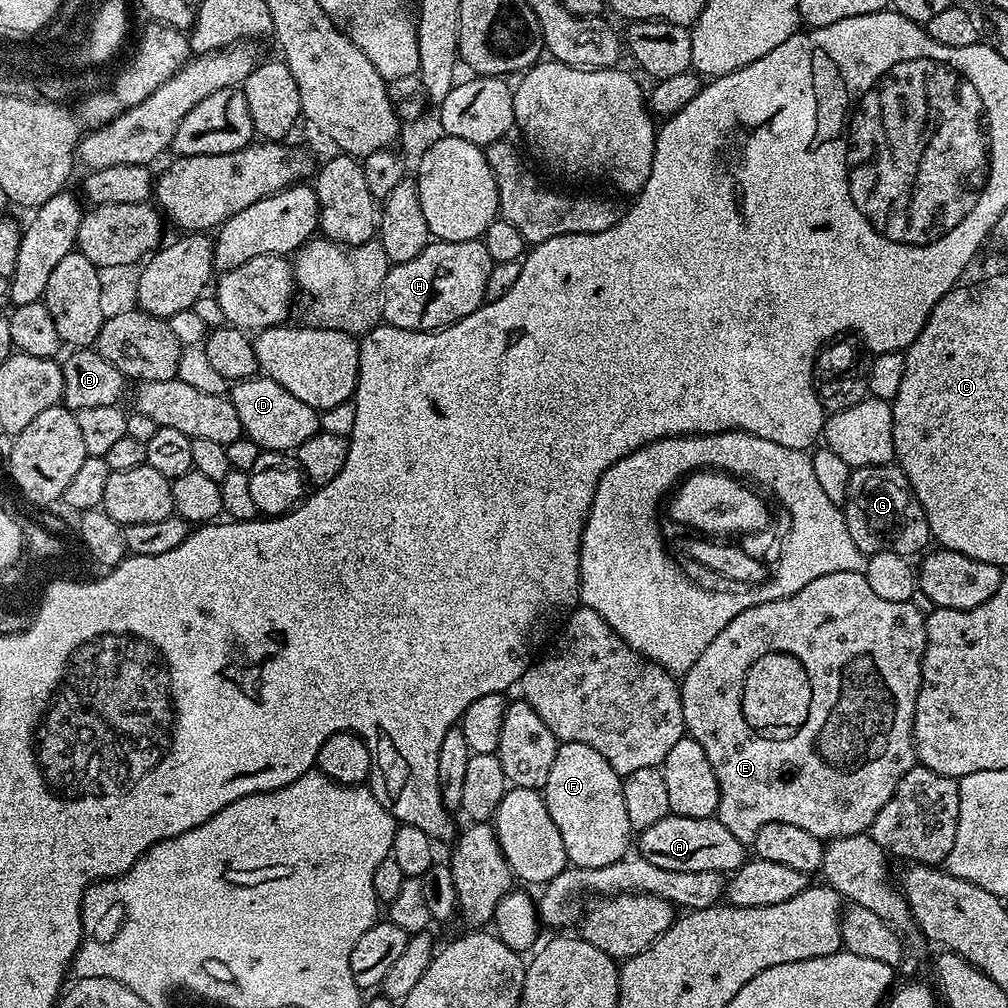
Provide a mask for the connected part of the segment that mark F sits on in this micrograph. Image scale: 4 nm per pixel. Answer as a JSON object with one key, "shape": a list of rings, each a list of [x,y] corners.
{"shape":[[[563,742],[554,754],[554,763],[550,766],[550,778],[546,778],[546,786],[542,790],[546,810],[550,810],[550,818],[554,818],[554,826],[558,826],[558,834],[562,834],[562,846],[566,846],[569,865],[577,868],[597,868],[610,866],[610,862],[618,862],[629,855],[628,843],[633,843],[634,833],[630,826],[630,818],[626,815],[626,798],[624,797],[624,781],[622,777],[598,754],[598,750],[590,750],[590,746],[582,746],[582,742]]]}

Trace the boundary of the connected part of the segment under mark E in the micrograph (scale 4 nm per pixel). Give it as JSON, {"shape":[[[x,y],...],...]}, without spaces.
{"shape":[[[835,572],[834,574],[826,574],[822,578],[814,578],[814,582],[806,582],[806,586],[802,586],[797,592],[791,592],[788,596],[778,598],[776,601],[763,602],[762,605],[751,606],[749,609],[743,610],[742,614],[738,614],[730,622],[726,622],[726,626],[716,637],[710,642],[710,646],[706,646],[706,650],[702,650],[702,654],[698,654],[698,662],[694,662],[694,666],[690,666],[690,670],[684,673],[679,681],[680,697],[682,698],[682,718],[687,735],[698,742],[698,746],[702,746],[702,750],[706,750],[706,758],[710,758],[710,766],[714,766],[714,778],[718,780],[718,790],[720,797],[718,798],[718,806],[716,807],[715,817],[722,822],[722,826],[726,826],[726,830],[730,830],[730,834],[734,834],[734,838],[750,842],[758,834],[758,830],[762,826],[766,826],[770,822],[793,822],[797,819],[796,811],[800,808],[800,800],[812,800],[812,820],[813,825],[816,824],[840,824],[839,831],[844,834],[864,834],[871,829],[874,818],[878,818],[878,810],[882,810],[882,806],[886,806],[886,802],[890,802],[890,798],[894,794],[894,790],[898,786],[898,782],[902,782],[902,778],[912,768],[917,767],[916,759],[916,743],[912,740],[912,727],[914,726],[914,710],[916,709],[916,699],[918,698],[918,690],[920,689],[920,675],[922,674],[922,658],[924,657],[924,647],[926,646],[926,619],[925,613],[919,612],[912,602],[890,602],[887,595],[878,593],[872,589],[872,584],[868,581],[869,577],[863,572]]]}

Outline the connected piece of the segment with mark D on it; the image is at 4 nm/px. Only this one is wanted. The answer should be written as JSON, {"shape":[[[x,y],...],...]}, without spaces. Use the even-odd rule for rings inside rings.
{"shape":[[[265,374],[254,375],[249,380],[235,381],[230,388],[230,399],[234,410],[238,410],[241,433],[247,439],[253,440],[265,453],[291,453],[300,448],[306,438],[321,431],[321,413],[301,399],[294,398],[289,390],[283,389],[278,382]]]}

